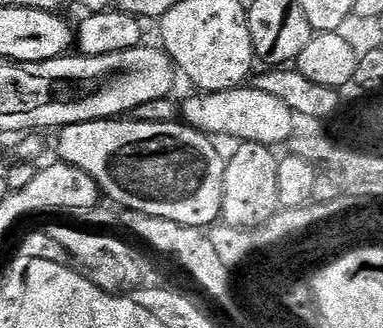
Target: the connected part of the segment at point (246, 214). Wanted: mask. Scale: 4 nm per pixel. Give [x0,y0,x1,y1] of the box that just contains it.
[220,144,281,228]

